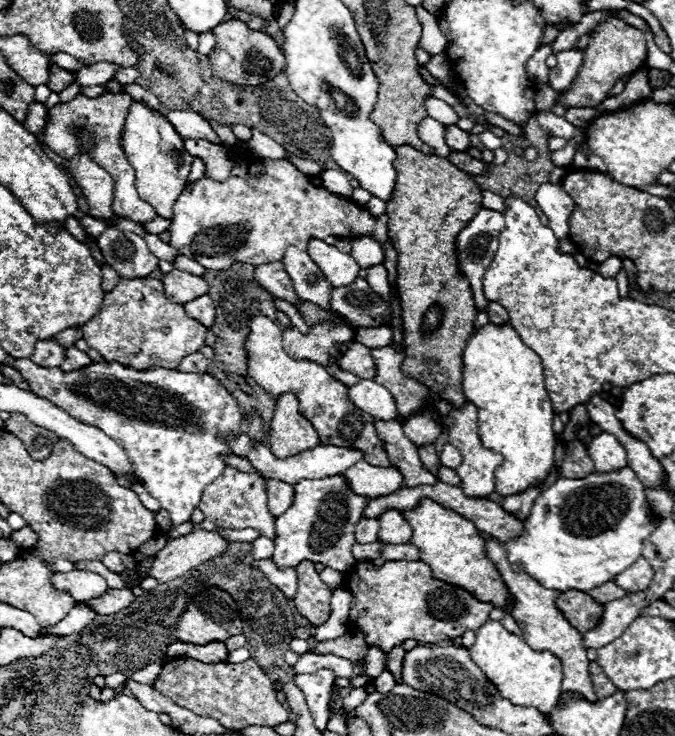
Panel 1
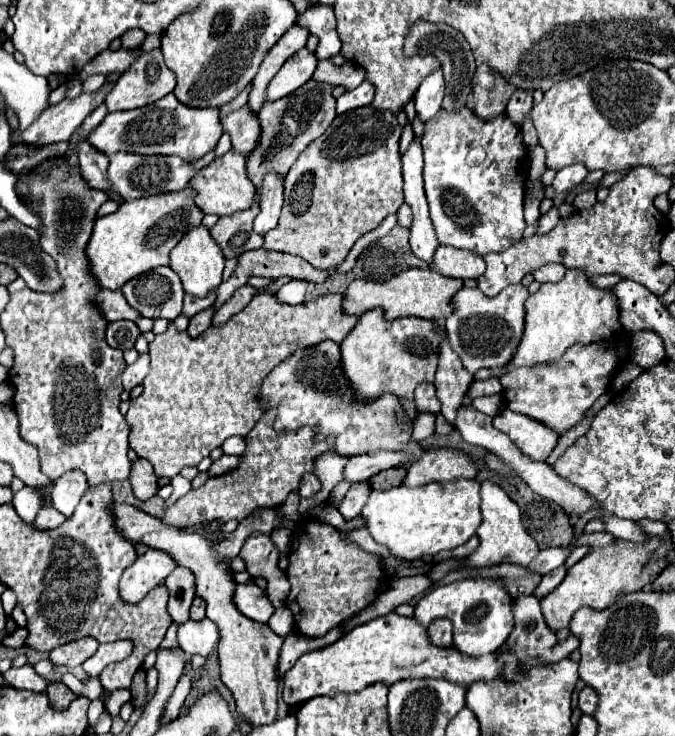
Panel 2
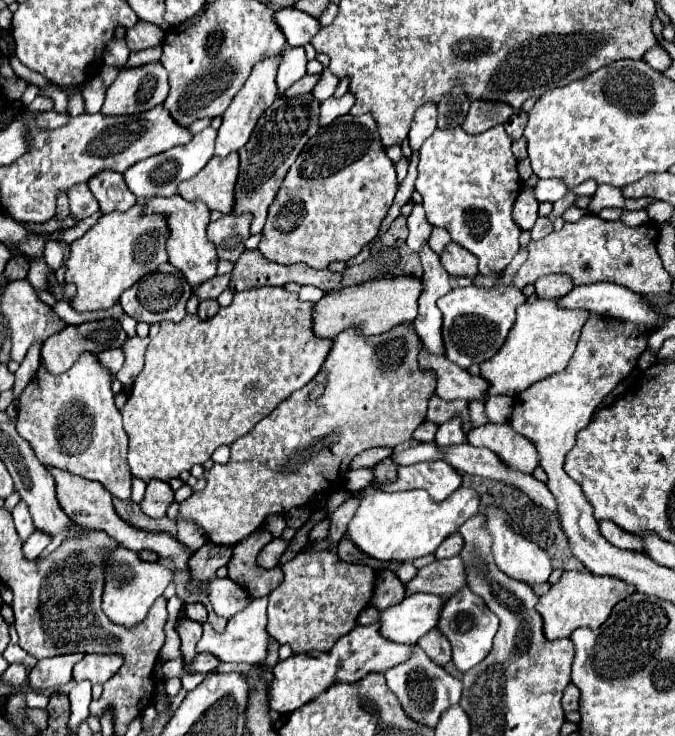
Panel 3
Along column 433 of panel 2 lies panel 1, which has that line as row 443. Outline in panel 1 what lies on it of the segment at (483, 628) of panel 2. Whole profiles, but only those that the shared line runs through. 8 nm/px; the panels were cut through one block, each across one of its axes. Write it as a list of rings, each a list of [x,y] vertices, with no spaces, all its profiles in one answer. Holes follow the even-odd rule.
[[[602,432],[588,444],[588,454],[596,464],[596,472],[580,480],[558,478],[536,498],[530,516],[524,520],[524,532],[518,538],[504,542],[508,560],[516,564],[516,572],[530,574],[536,582],[540,582],[548,590],[588,592],[604,582],[610,582],[614,576],[624,572],[642,556],[642,540],[654,528],[654,518],[644,504],[646,500],[644,484],[636,478],[632,468],[626,468],[628,466],[626,448],[612,434]]]

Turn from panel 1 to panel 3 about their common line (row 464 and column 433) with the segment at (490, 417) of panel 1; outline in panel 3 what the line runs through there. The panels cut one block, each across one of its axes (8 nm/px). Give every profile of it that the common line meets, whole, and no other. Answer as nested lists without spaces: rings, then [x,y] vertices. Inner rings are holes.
[[[458,488],[442,502],[434,502],[426,490],[408,490],[408,492],[396,492],[396,494],[368,490],[364,498],[360,500],[356,516],[350,520],[346,532],[348,532],[348,538],[370,558],[376,558],[382,562],[412,562],[420,556],[434,554],[440,542],[452,532],[456,532],[460,524],[464,524],[464,520],[468,520],[478,510],[480,510],[480,500],[476,500],[476,492],[470,488]]]

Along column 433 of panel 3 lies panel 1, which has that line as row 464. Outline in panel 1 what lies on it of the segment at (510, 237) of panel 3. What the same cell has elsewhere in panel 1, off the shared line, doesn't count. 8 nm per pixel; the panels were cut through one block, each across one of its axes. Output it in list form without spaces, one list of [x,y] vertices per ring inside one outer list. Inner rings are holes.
[[[12,358],[8,362],[16,368],[22,378],[28,382],[32,392],[52,400],[52,404],[64,408],[72,418],[100,428],[104,434],[112,436],[130,456],[136,474],[144,488],[162,504],[170,514],[172,526],[184,524],[190,520],[194,508],[200,504],[202,490],[214,478],[224,472],[224,454],[230,454],[230,448],[222,438],[230,432],[240,432],[242,416],[236,400],[230,392],[212,376],[212,374],[186,374],[180,370],[134,370],[124,368],[118,362],[92,362],[88,368],[76,372],[62,372],[60,368],[42,368],[30,358]]]

